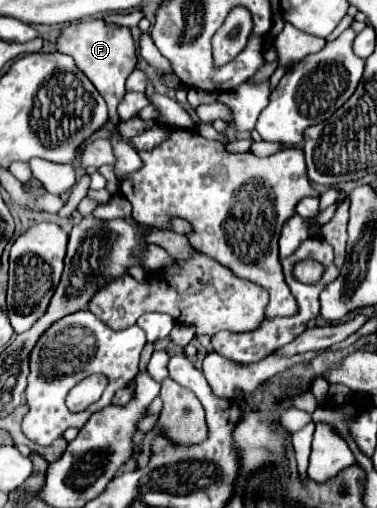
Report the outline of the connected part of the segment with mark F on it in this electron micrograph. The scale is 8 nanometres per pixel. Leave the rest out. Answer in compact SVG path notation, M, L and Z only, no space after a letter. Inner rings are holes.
M88 19L88 21L80 21L80 23L72 23L68 27L64 27L60 31L60 37L56 41L56 47L60 53L68 53L76 67L80 67L84 71L84 75L88 75L88 79L92 79L94 87L100 91L100 95L104 97L104 101L108 103L108 111L110 111L110 123L118 125L120 117L118 117L118 103L122 101L122 97L126 95L126 77L134 71L136 67L136 43L134 37L130 33L128 27L122 25L114 25L114 23L104 23L102 19Z

